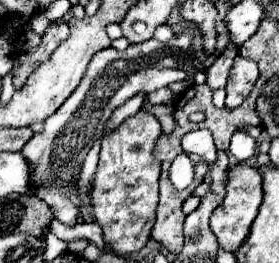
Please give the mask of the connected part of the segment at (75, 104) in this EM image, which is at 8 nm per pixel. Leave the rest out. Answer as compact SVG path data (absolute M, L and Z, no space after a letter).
M185 30L165 44L151 38L141 44L131 44L123 52L115 48L97 52L89 62L89 68L77 90L61 104L61 108L53 116L45 120L43 132L35 134L33 140L23 146L23 154L27 156L27 160L31 160L35 168L35 180L39 180L39 184L43 182L43 190L39 188L35 196L51 206L53 216L59 222L67 226L77 224L79 210L69 200L65 200L63 194L67 192L67 182L71 180L71 176L75 176L77 168L81 168L89 148L101 136L111 112L137 94L147 96L157 88L185 80L187 72L193 70L193 54L189 52L191 40L193 32Z

